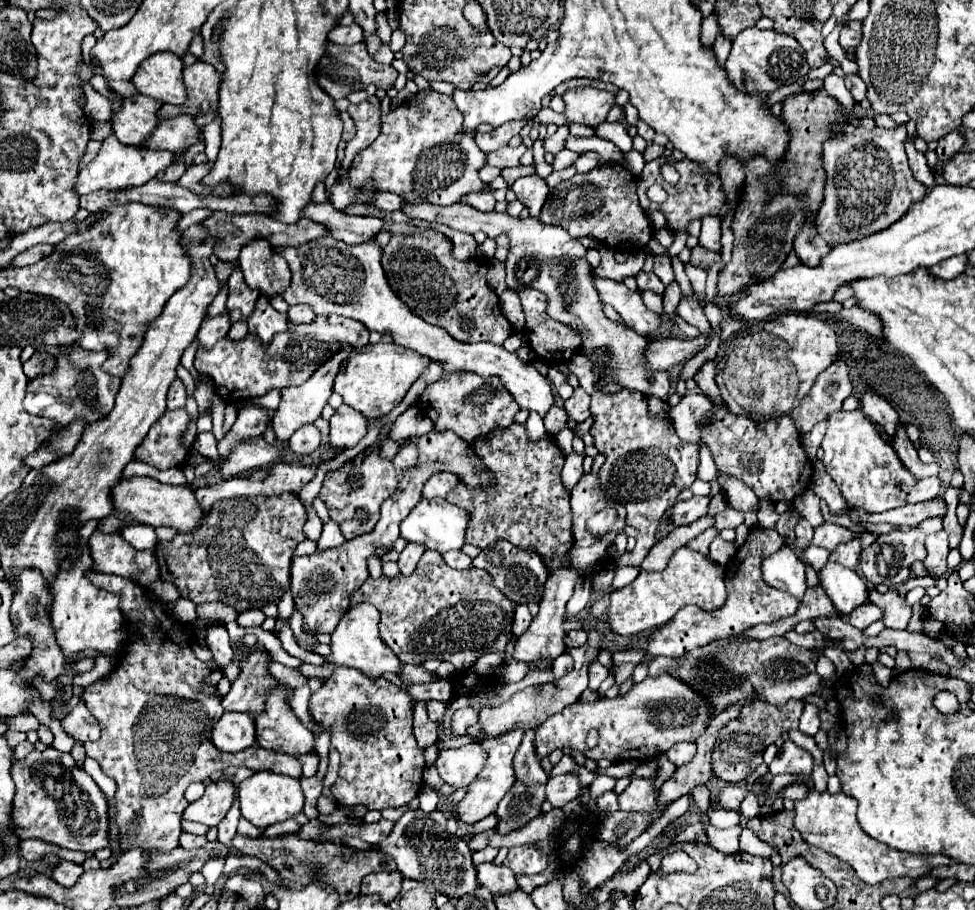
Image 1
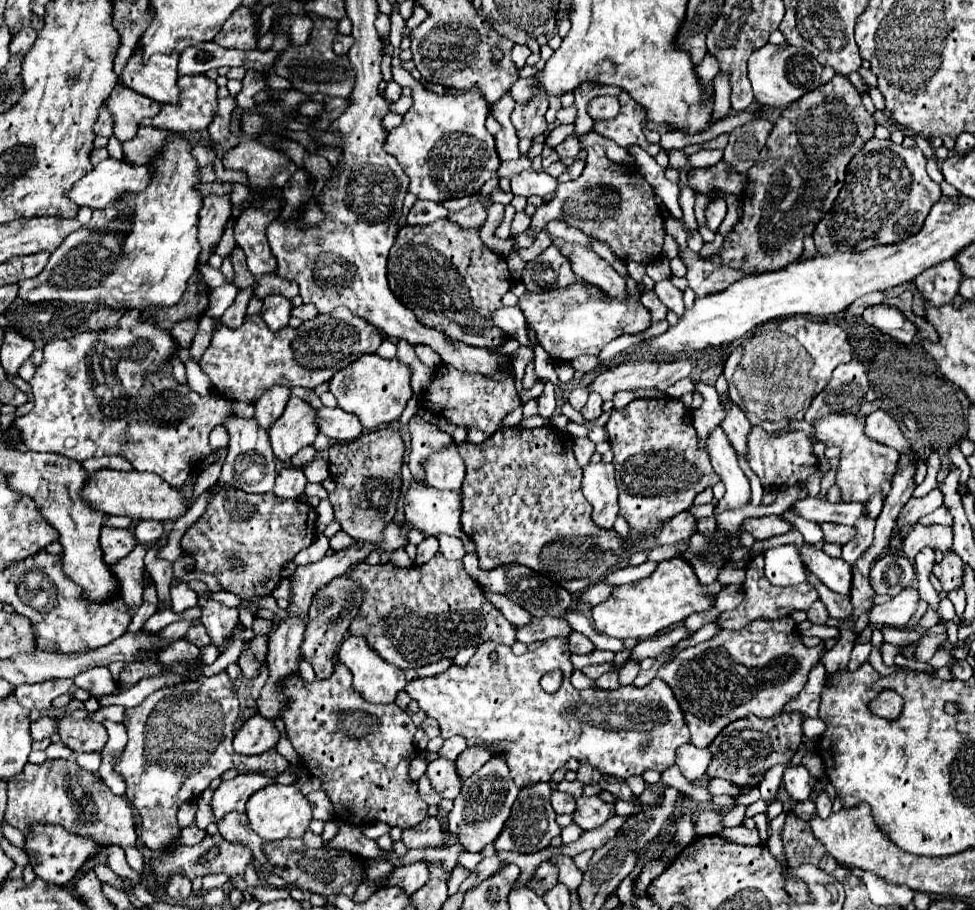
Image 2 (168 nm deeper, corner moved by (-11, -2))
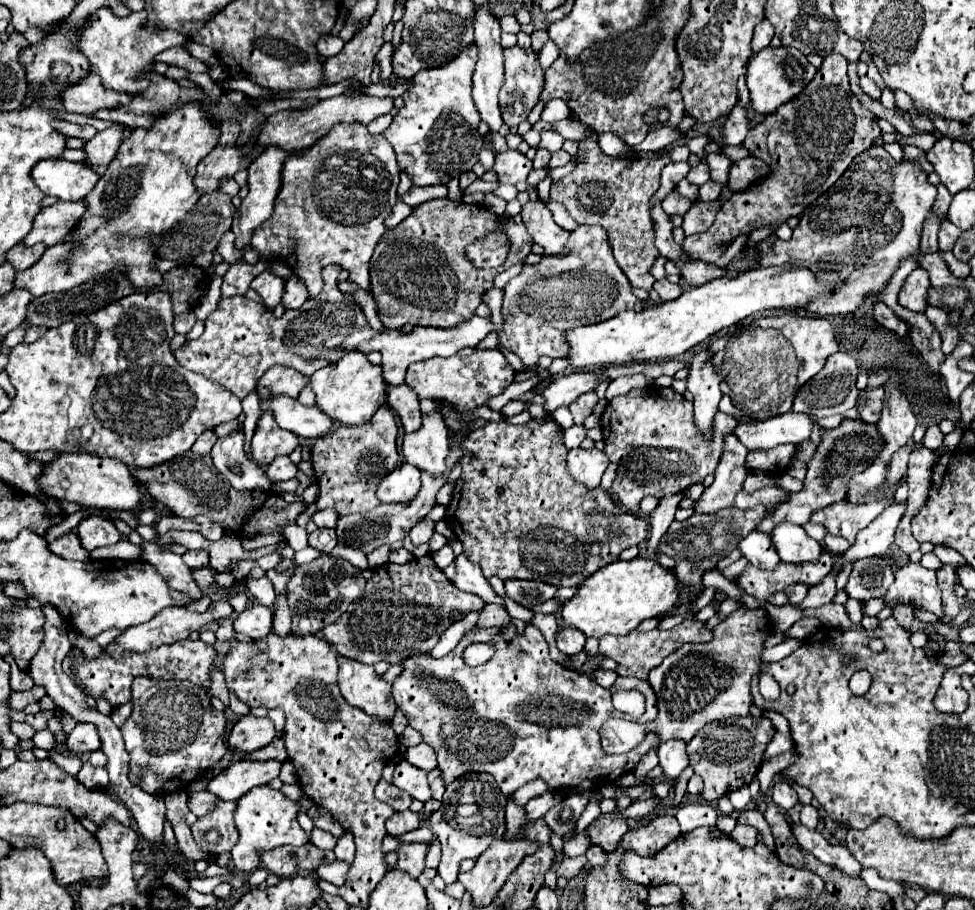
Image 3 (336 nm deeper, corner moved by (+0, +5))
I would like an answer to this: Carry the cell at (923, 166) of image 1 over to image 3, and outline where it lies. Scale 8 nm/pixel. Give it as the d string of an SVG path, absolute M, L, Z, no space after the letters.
M938 184L938 196L936 196L936 200L934 200L934 210L938 210L938 212L942 214L942 210L948 210L950 200L952 200L952 196L950 196L950 192L944 188L944 184Z

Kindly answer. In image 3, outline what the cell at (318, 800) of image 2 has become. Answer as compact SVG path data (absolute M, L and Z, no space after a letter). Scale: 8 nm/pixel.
M284 784L280 790L282 790L282 794L284 794L286 798L290 798L290 800L292 800L292 802L296 802L296 804L304 798L304 792L302 792L302 788L300 788L298 784L292 784L292 786Z

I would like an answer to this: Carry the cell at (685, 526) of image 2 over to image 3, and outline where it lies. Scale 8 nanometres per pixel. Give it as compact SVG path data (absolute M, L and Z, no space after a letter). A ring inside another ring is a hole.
M544 416L544 418L532 418L532 420L530 420L530 422L528 422L528 424L522 424L522 426L514 426L514 424L508 424L508 422L486 422L486 424L484 424L484 426L482 426L482 428L480 428L480 430L476 430L476 432L472 432L472 434L468 434L468 438L464 438L464 440L462 440L462 460L460 460L460 464L462 464L462 474L460 474L460 478L458 478L458 480L456 480L456 484L454 484L454 492L452 492L452 500L450 500L450 504L448 504L448 508L446 508L446 516L444 516L444 520L446 520L446 522L448 522L448 526L450 526L450 528L452 528L452 532L454 532L454 534L456 534L456 538L458 538L458 540L460 540L460 542L462 542L462 544L464 544L464 554L466 554L466 556L468 556L468 560L470 560L470 562L476 562L476 564L480 564L480 568L482 568L482 572L484 572L484 576L486 576L486 578L490 578L490 576L498 576L498 578L502 578L502 580L508 580L508 578L524 578L524 580L540 580L540 582L548 582L548 584L552 584L552 586L556 586L556 588L558 588L558 586L576 586L576 584L582 584L582 582L584 582L584 578L588 578L588 576L590 576L590 574L594 574L594 572L596 572L596 570L600 570L600 568L604 568L604 566L608 566L608 564L610 564L610 562L614 562L614 560L618 560L618 556L620 556L620 552L622 552L622 550L626 550L626 548L630 548L630 546L638 546L638 544L642 544L642 542L644 542L644 540L646 540L646 538L648 538L648 534L650 534L650 524L648 524L648 522L644 522L644 518L642 518L642 516L638 516L638 514L628 514L628 512L622 512L622 510L620 510L620 508L618 508L618 506L616 506L616 504L614 504L614 502L612 502L612 498L610 498L610 496L608 496L608 494L606 494L606 492L602 492L602 490L600 490L600 488L598 488L598 490L588 490L588 488L586 488L586 486L580 486L580 484L578 484L578 482L574 482L574 480L572 480L572 476L570 476L570 474L568 474L568 470L566 470L566 452L568 452L568 450L566 450L566 446L564 446L564 442L562 442L562 428L560 428L560 426L558 426L558 424L556 424L556 422L554 422L554 418L552 418L552 416ZM606 498L610 498L610 518L590 518L590 516L592 516L592 514L594 514L594 510L606 510L606 506L604 506L604 504L606 504Z

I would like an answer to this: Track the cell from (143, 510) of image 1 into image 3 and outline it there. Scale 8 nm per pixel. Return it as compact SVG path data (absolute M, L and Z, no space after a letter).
M60 454L58 460L46 464L40 482L42 490L58 500L74 502L84 508L108 508L108 510L136 510L142 502L142 486L132 476L124 462L110 458L96 458L92 454Z

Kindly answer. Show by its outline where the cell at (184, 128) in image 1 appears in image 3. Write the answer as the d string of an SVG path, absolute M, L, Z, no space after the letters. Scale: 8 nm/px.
M114 124L102 132L98 132L92 140L86 142L84 150L88 154L88 158L84 160L88 166L98 166L98 164L104 164L108 166L114 156L118 154L118 148L120 144L124 142L124 134L128 132L130 128L124 126L124 124Z

